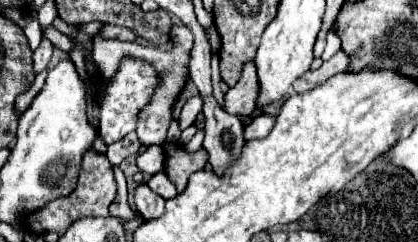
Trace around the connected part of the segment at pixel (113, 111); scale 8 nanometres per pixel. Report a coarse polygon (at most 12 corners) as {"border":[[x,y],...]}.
{"border":[[122,58],[92,86],[106,144],[136,130],[160,76],[146,60]]}

